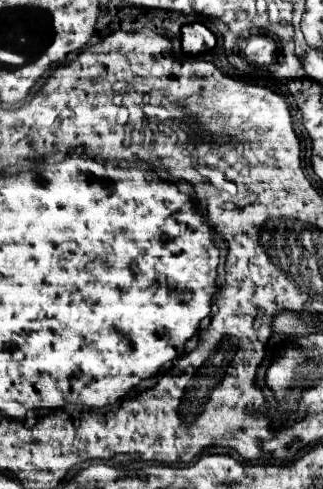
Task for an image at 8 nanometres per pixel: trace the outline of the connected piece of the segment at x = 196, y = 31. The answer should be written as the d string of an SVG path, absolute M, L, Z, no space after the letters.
M199 22L183 26L181 34L183 34L183 52L187 52L191 56L199 56L199 54L205 54L215 48L213 32Z

